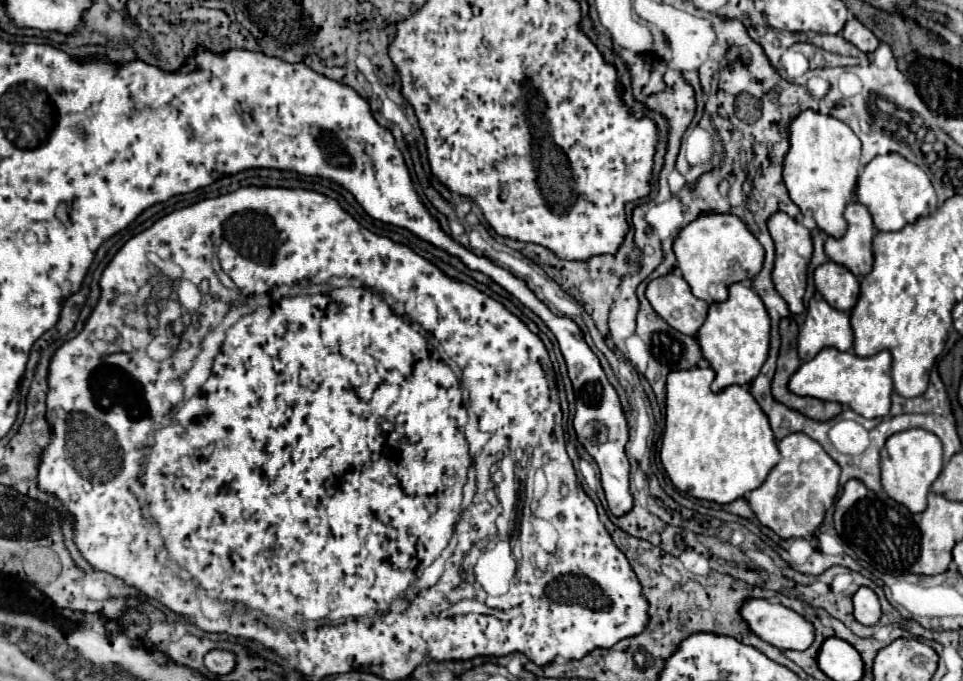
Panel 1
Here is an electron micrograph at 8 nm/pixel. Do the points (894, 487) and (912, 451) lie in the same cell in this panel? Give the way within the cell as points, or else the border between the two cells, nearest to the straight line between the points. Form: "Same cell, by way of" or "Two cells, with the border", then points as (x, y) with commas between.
Same cell, by way of (896, 491)

